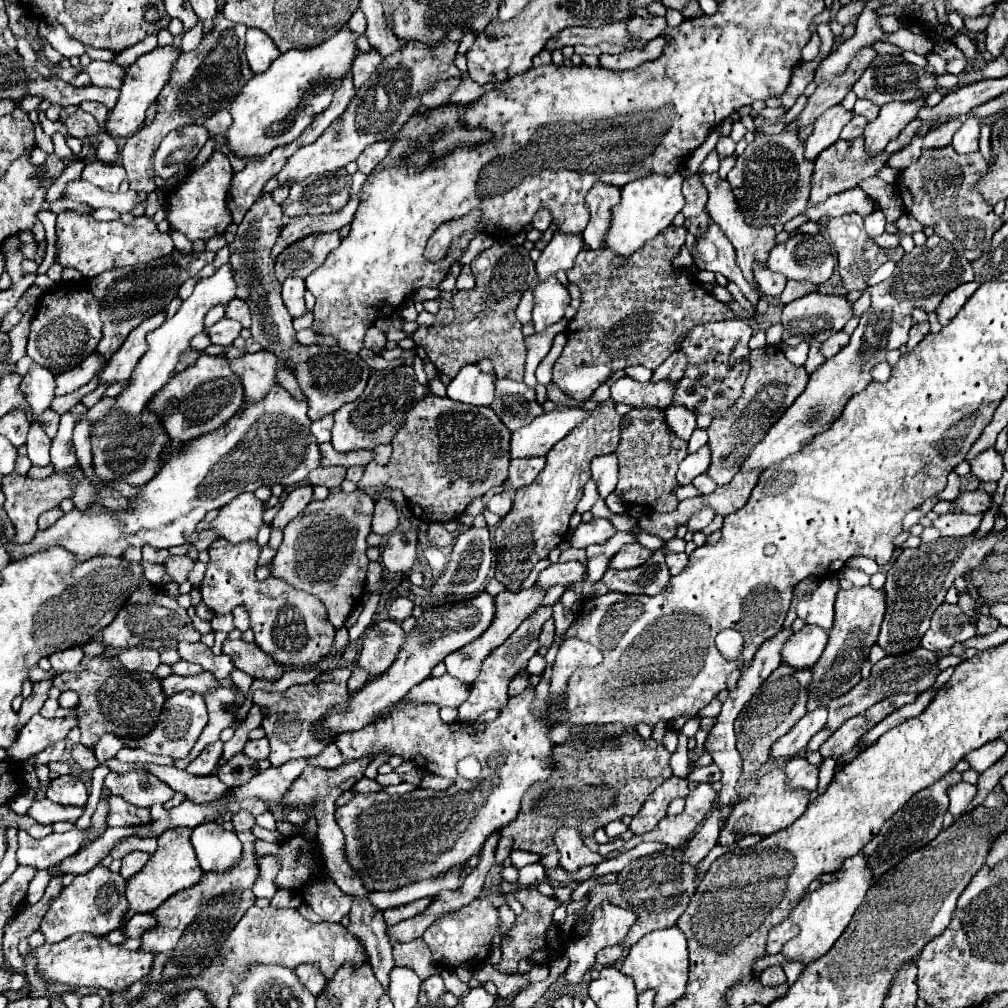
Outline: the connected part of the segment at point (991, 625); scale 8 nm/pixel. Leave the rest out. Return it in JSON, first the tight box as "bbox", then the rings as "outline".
{"bbox":[976,615,1000,635],"outline":[[[980,615],[980,619],[976,621],[976,633],[978,635],[988,635],[988,633],[992,633],[992,631],[996,631],[1000,627],[1000,623],[998,623],[998,619],[994,619],[992,615]]]}

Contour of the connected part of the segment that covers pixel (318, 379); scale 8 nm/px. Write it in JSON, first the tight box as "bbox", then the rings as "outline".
{"bbox":[230,195,370,421],"outline":[[[264,195],[260,197],[254,207],[246,213],[244,221],[240,223],[238,227],[238,235],[236,235],[236,241],[230,243],[230,251],[232,251],[232,271],[234,271],[234,281],[236,281],[236,297],[246,301],[248,307],[250,307],[250,313],[252,313],[252,339],[264,349],[264,351],[272,351],[276,357],[280,357],[282,361],[286,359],[288,365],[292,367],[294,371],[294,377],[302,389],[302,393],[306,395],[308,399],[308,417],[312,421],[316,419],[322,419],[324,415],[328,413],[334,413],[338,411],[344,403],[350,403],[354,399],[358,399],[358,395],[362,395],[364,387],[366,387],[366,381],[370,377],[370,367],[366,365],[366,361],[360,357],[360,355],[350,355],[348,351],[340,349],[340,347],[326,347],[326,345],[300,345],[296,341],[296,331],[292,327],[292,317],[290,313],[286,311],[284,303],[282,303],[282,297],[280,297],[280,283],[276,281],[274,277],[274,261],[270,259],[270,249],[272,245],[276,243],[278,239],[278,227],[282,225],[282,209],[280,205],[276,205],[272,201],[270,195]]]}

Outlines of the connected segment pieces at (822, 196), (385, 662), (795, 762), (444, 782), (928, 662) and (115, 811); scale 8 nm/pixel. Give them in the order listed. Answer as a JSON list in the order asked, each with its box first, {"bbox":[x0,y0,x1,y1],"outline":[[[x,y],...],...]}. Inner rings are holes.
[{"bbox":[808,137,890,207],"outline":[[[862,137],[850,139],[850,141],[842,141],[842,139],[836,141],[828,149],[824,149],[816,159],[816,167],[814,167],[814,173],[812,173],[812,191],[810,191],[808,207],[818,207],[818,203],[824,203],[830,195],[852,189],[858,186],[862,180],[875,176],[888,163],[888,159],[890,159],[890,153],[883,151],[879,156],[868,160]]]},{"bbox":[358,619,404,677],"outline":[[[384,619],[370,627],[364,637],[362,651],[358,655],[358,665],[370,673],[370,677],[382,675],[396,659],[400,645],[404,641],[404,631],[396,621]]]},{"bbox":[786,755,822,791],"outline":[[[796,755],[786,763],[786,775],[790,777],[790,783],[794,787],[802,787],[808,791],[814,791],[818,787],[818,773],[822,763],[812,765],[802,755]]]},{"bbox":[420,773,452,791],"outline":[[[430,773],[424,775],[424,777],[422,777],[422,783],[420,783],[422,789],[432,789],[432,791],[446,791],[450,785],[452,785],[450,779],[442,779],[442,777],[430,775]]]},{"bbox":[826,647,940,731],"outline":[[[918,647],[914,651],[908,651],[904,655],[888,655],[884,659],[880,659],[878,663],[874,663],[872,673],[868,679],[862,679],[856,687],[852,687],[846,695],[832,699],[828,705],[828,723],[826,727],[830,727],[832,731],[836,731],[844,721],[862,715],[868,707],[872,707],[874,703],[896,695],[896,693],[922,693],[924,689],[928,689],[936,677],[940,675],[938,671],[938,659],[934,651],[928,651],[924,647]]]},{"bbox":[108,795,150,827],"outline":[[[114,795],[108,799],[108,803],[110,803],[110,815],[108,815],[110,827],[134,827],[134,823],[150,823],[148,807],[134,807]]]}]

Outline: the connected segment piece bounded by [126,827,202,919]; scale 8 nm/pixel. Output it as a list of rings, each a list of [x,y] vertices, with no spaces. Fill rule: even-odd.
[[[175,827],[158,837],[158,849],[154,851],[154,855],[148,859],[148,863],[142,867],[142,871],[132,875],[126,883],[126,899],[130,903],[130,911],[126,913],[126,919],[130,919],[130,915],[136,915],[136,913],[152,913],[170,895],[174,895],[182,889],[188,889],[200,881],[202,869],[198,865],[196,853],[192,849],[191,834],[192,829],[190,828]],[[162,879],[172,879],[172,881],[162,881]]]

